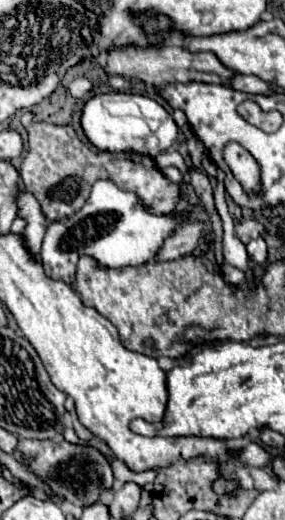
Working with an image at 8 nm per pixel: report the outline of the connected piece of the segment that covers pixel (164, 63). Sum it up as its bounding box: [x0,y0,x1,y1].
[105,42,235,88]

